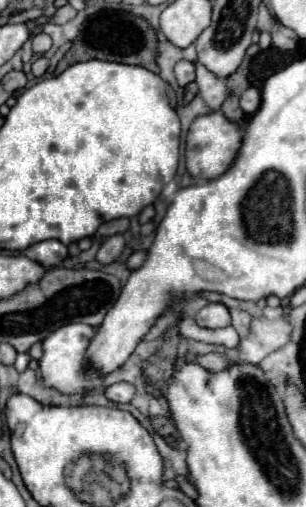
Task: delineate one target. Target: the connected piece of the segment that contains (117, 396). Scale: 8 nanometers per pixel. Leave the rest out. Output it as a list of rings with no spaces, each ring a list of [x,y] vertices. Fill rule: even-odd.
[[[118,382],[118,384],[108,386],[104,394],[106,394],[106,398],[110,398],[116,404],[128,404],[128,402],[132,402],[132,398],[136,394],[136,386],[128,384],[128,382]]]

